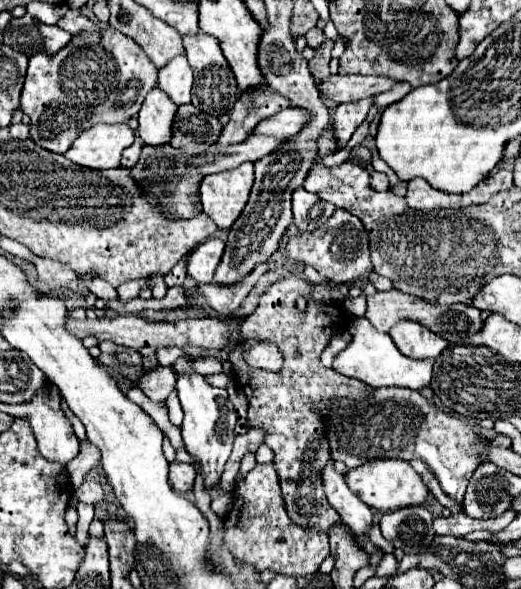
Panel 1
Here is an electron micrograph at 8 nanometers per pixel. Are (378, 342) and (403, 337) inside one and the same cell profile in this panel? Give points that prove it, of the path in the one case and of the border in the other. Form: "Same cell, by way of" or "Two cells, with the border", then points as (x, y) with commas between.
Two cells, with the border (389, 333), (394, 344), (404, 356), (413, 359), (435, 359)

